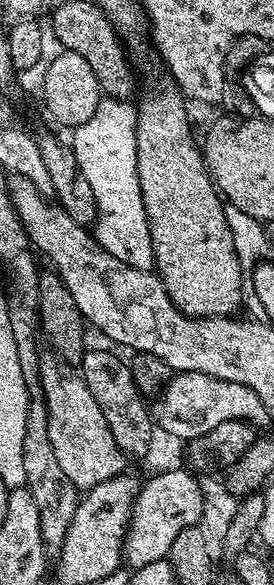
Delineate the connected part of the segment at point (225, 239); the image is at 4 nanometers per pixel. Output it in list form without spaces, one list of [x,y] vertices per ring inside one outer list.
[[[162,74],[153,76],[140,89],[141,101],[136,101],[137,125],[135,126],[135,150],[137,151],[137,169],[139,170],[139,190],[143,194],[143,210],[147,210],[147,226],[151,230],[151,242],[153,243],[153,262],[155,271],[160,276],[171,302],[182,312],[184,316],[227,316],[232,317],[241,308],[241,271],[243,265],[241,258],[237,254],[238,241],[233,240],[233,228],[229,225],[229,220],[225,217],[226,205],[223,197],[213,185],[213,180],[209,177],[209,171],[205,168],[205,158],[202,149],[199,147],[199,140],[193,137],[193,128],[189,125],[189,112],[185,109],[187,105],[186,97],[181,95],[180,88],[173,81],[172,76]]]

